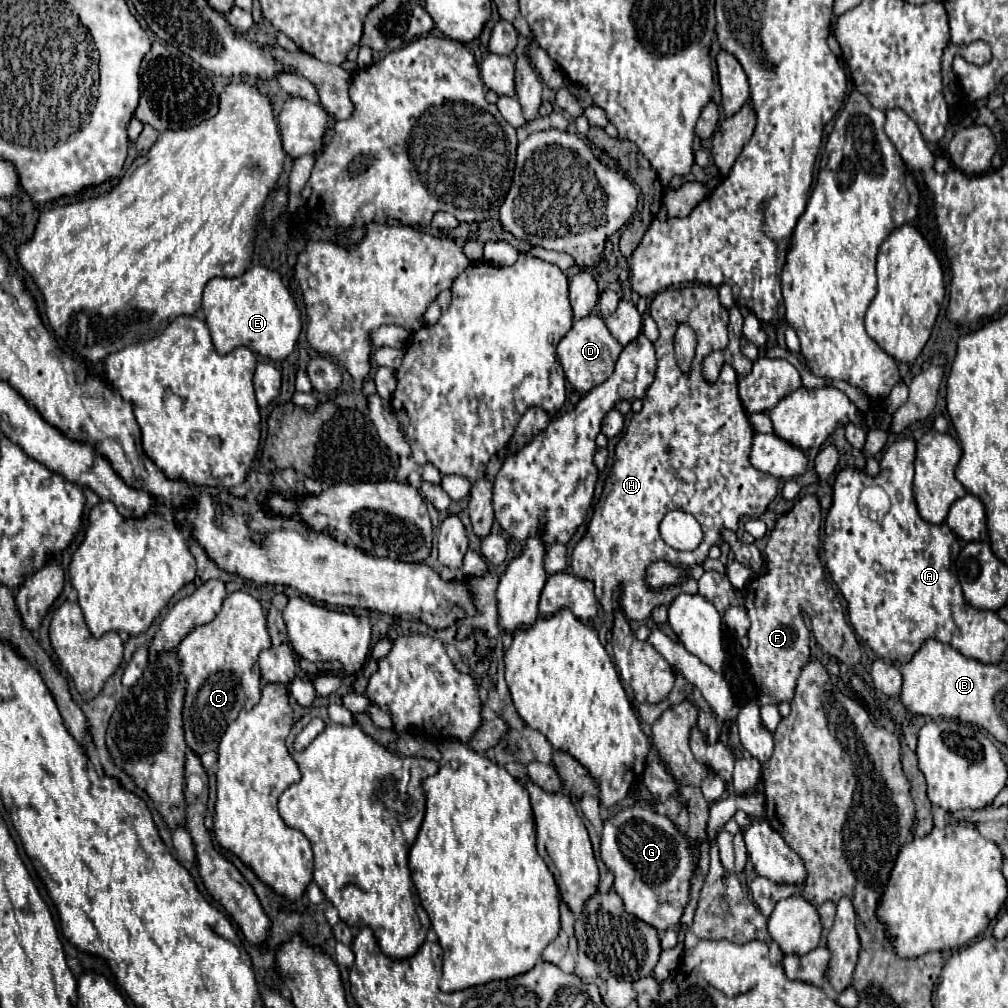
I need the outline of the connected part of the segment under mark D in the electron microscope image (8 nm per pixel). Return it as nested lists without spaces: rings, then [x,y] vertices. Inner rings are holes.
[[[595,314],[575,320],[573,328],[567,332],[567,336],[557,346],[557,354],[559,354],[561,366],[565,370],[565,376],[577,392],[589,392],[595,386],[599,386],[601,382],[605,382],[613,374],[617,356],[621,352],[623,352],[623,346],[611,336],[603,318],[595,316]]]

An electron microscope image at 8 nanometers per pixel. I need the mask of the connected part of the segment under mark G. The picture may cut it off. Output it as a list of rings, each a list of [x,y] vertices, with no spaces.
[[[633,806],[603,824],[601,860],[613,872],[613,888],[621,896],[625,912],[653,926],[669,930],[679,924],[689,900],[689,878],[693,876],[693,852],[675,824],[651,808]]]

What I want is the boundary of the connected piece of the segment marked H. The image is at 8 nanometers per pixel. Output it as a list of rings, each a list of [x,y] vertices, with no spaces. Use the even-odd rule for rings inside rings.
[[[687,286],[687,288],[667,288],[659,292],[651,306],[649,306],[651,318],[659,326],[659,340],[655,342],[657,352],[657,372],[653,384],[647,388],[643,396],[643,410],[639,414],[633,414],[625,436],[619,440],[615,448],[615,460],[613,466],[605,478],[603,492],[595,504],[591,522],[587,526],[587,534],[577,542],[573,554],[571,554],[571,570],[575,576],[583,580],[591,580],[595,584],[595,598],[603,606],[605,612],[613,612],[615,608],[621,608],[623,614],[629,620],[645,620],[651,616],[651,612],[657,606],[669,606],[679,594],[696,594],[698,592],[697,581],[685,582],[683,586],[651,592],[645,586],[645,568],[655,560],[667,560],[673,564],[685,564],[695,566],[701,564],[711,546],[721,546],[723,536],[721,530],[733,530],[739,528],[739,518],[747,512],[757,512],[761,516],[767,508],[767,504],[777,496],[779,480],[775,476],[769,476],[765,472],[755,470],[749,464],[749,444],[753,438],[753,428],[749,424],[745,408],[741,408],[741,400],[737,396],[737,374],[729,364],[723,364],[723,370],[719,374],[719,380],[715,384],[707,384],[701,378],[701,364],[703,358],[719,348],[727,346],[727,310],[719,304],[719,294],[715,286]],[[677,324],[689,324],[697,334],[697,350],[689,372],[681,372],[681,368],[675,362],[673,356],[673,334]],[[679,468],[691,470],[697,478],[693,484],[687,484],[683,480],[675,478],[675,472]],[[671,510],[683,510],[691,512],[703,530],[703,542],[693,552],[679,552],[669,548],[661,536],[659,536],[659,524],[663,516]]]

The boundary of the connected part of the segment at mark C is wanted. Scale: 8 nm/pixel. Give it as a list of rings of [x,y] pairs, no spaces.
[[[233,592],[225,598],[221,612],[213,622],[195,628],[189,636],[185,636],[177,648],[179,672],[185,678],[185,706],[183,706],[183,730],[185,742],[191,752],[203,756],[205,752],[215,752],[221,736],[227,726],[237,718],[243,708],[251,708],[255,704],[255,692],[261,692],[261,670],[257,664],[259,652],[271,648],[269,634],[265,632],[265,614],[261,604],[247,592]]]

